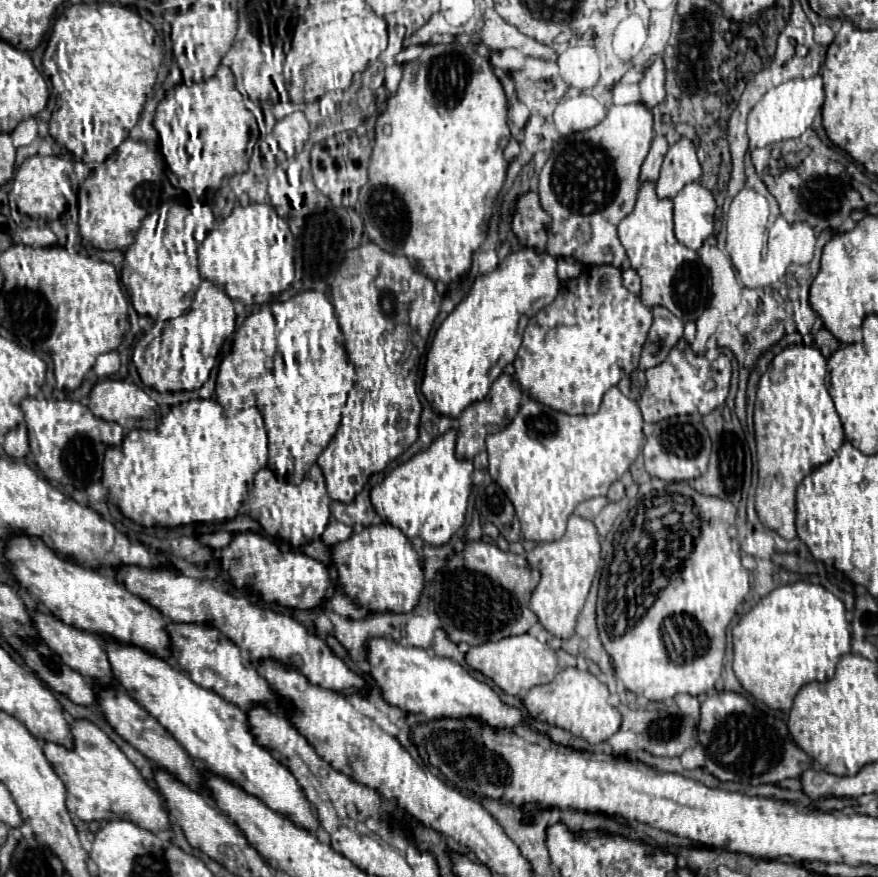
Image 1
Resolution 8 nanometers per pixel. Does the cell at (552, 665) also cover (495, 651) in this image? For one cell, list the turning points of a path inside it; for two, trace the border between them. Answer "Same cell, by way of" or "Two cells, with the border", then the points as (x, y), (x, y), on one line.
Same cell, by way of (526, 648), (512, 646)

